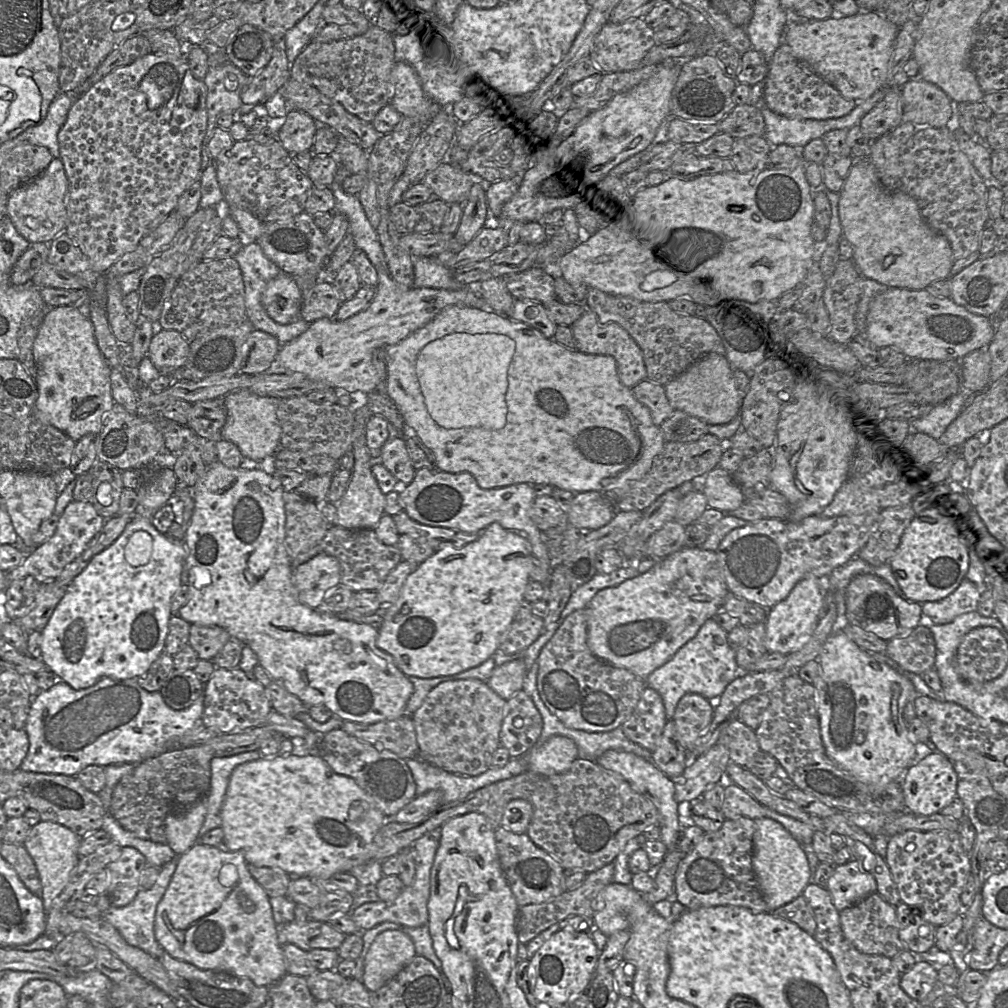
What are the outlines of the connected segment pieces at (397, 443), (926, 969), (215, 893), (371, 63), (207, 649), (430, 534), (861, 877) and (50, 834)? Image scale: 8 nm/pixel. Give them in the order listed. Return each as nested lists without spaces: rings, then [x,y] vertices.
[[[392,435],[387,440],[381,450],[380,463],[398,480],[399,487],[414,480],[416,470],[411,463],[405,436]]]
[[[926,961],[917,962],[913,968],[901,975],[900,987],[912,999],[922,1001],[938,980],[936,968]]]
[[[199,841],[178,856],[169,885],[157,904],[155,938],[173,958],[203,970],[225,971],[251,980],[256,986],[278,982],[287,974],[279,927],[273,919],[270,898],[253,878],[241,852],[203,845]]]
[[[372,23],[365,33],[353,38],[326,43],[312,39],[291,65],[291,78],[314,86],[328,98],[339,102],[349,113],[371,123],[377,113],[391,102],[395,94],[395,85],[391,75],[395,64],[394,54],[391,32]]]
[[[191,624],[189,628],[188,644],[196,651],[199,659],[212,660],[229,639],[229,633],[217,625]]]
[[[404,511],[392,517],[398,530],[397,548],[401,557],[403,560],[411,561],[415,564],[421,564],[427,558],[446,547],[462,548],[477,540],[480,536],[480,533],[466,533],[450,528],[424,525],[411,519]]]
[[[857,860],[834,866],[828,880],[827,890],[832,902],[840,912],[851,907],[870,894],[876,893],[876,880]]]
[[[40,821],[29,830],[23,845],[33,859],[39,874],[45,912],[51,909],[54,900],[64,890],[79,862],[78,848],[81,839],[69,828],[51,821]]]

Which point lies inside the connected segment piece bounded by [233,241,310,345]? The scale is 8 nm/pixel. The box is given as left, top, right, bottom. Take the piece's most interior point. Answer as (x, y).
(257, 270)

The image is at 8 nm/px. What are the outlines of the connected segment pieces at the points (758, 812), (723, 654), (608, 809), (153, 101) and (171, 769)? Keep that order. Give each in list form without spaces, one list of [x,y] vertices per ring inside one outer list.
[[[735,784],[725,787],[721,812],[726,819],[738,817],[747,817],[752,820],[765,817],[772,819],[764,814],[764,805]]]
[[[713,617],[706,620],[695,637],[682,646],[670,660],[649,674],[645,683],[661,696],[669,721],[673,719],[676,707],[685,694],[697,693],[714,703],[741,673],[736,662],[736,651],[728,644],[727,632]]]
[[[577,758],[564,773],[547,776],[526,771],[472,792],[464,799],[445,804],[421,821],[388,822],[367,846],[367,862],[394,856],[400,850],[413,846],[413,842],[425,833],[468,813],[484,815],[496,830],[501,827],[506,805],[515,799],[526,800],[533,807],[526,832],[531,841],[553,856],[564,870],[586,874],[613,862],[629,840],[659,825],[659,812],[654,804],[635,792],[620,774],[603,768],[595,760]]]
[[[149,53],[129,65],[116,68],[85,93],[75,97],[67,119],[58,133],[60,159],[63,162],[69,189],[66,197],[66,232],[74,243],[89,259],[91,268],[104,273],[124,254],[131,252],[140,244],[140,240],[175,210],[179,197],[201,174],[202,143],[207,129],[207,86],[196,79],[189,69],[186,58],[171,55]]]
[[[260,725],[237,732],[217,734],[203,744],[170,749],[144,760],[135,765],[114,787],[111,814],[125,830],[132,832],[136,837],[165,844],[166,816],[175,809],[188,808],[206,797],[211,781],[211,759],[258,750],[269,738],[283,737],[285,736],[269,726]]]

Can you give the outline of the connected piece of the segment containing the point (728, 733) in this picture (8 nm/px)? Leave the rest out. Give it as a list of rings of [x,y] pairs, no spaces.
[[[732,720],[721,731],[717,744],[725,745],[729,750],[730,762],[744,769],[751,769],[751,761],[761,751],[755,730],[746,726],[741,720]]]

